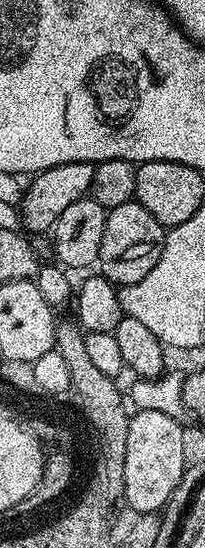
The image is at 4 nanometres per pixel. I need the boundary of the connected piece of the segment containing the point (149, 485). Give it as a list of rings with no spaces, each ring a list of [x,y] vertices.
[[[136,409],[130,415],[124,468],[124,499],[136,515],[162,511],[173,492],[185,481],[183,465],[189,462],[180,419],[163,412]]]

